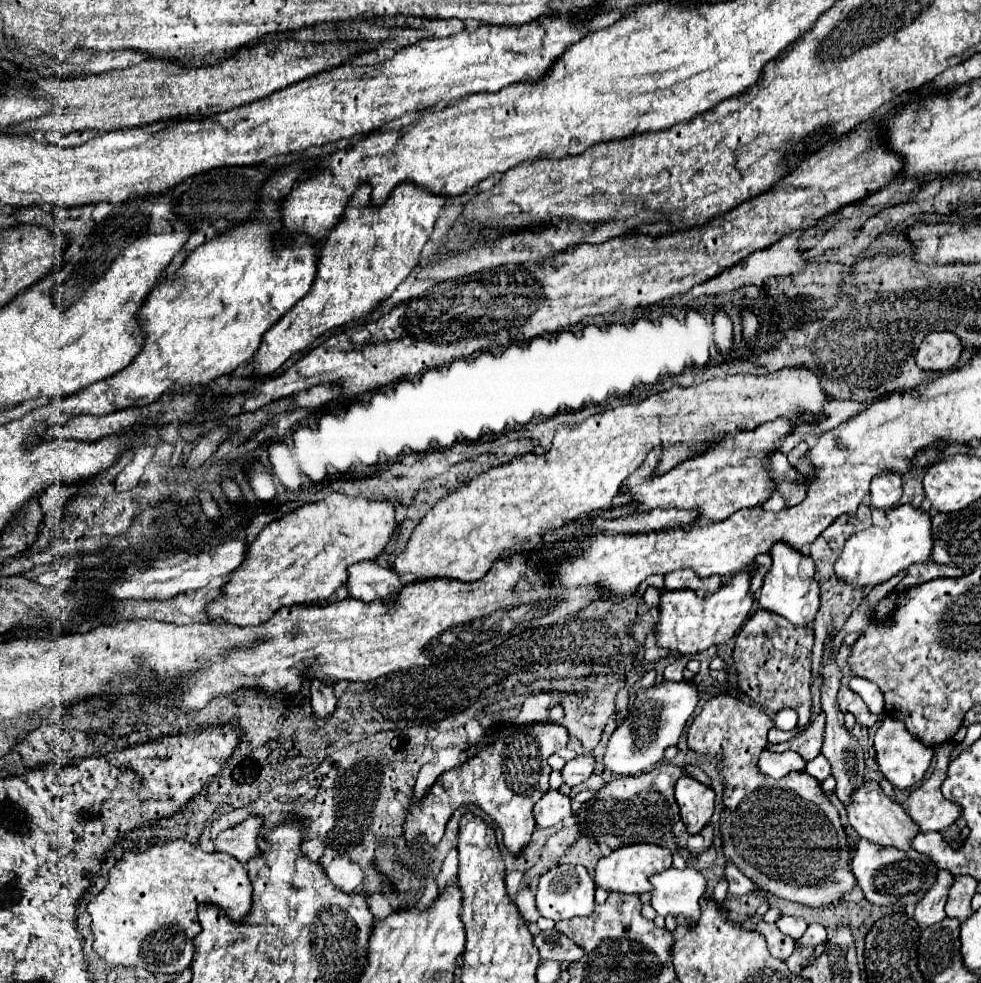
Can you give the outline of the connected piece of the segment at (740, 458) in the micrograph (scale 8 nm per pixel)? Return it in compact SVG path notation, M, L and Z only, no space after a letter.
M776 419L758 425L752 431L742 431L732 439L718 441L710 451L678 463L664 475L654 475L660 459L660 451L652 451L632 477L626 479L622 495L630 495L638 509L696 509L704 523L716 523L728 519L732 513L748 507L762 505L772 491L776 481L768 473L768 459L780 449L782 437L794 433L788 419Z

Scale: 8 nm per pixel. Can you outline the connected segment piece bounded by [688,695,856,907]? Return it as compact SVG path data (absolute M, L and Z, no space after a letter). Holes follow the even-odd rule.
M716 695L706 701L700 715L688 727L688 747L692 751L708 757L720 755L722 759L720 781L724 785L724 807L720 815L720 831L724 855L754 885L758 885L758 889L768 891L780 899L796 901L808 907L844 903L846 895L856 885L856 879L848 867L850 851L846 841L838 841L846 839L840 813L824 797L820 781L816 781L806 771L792 771L782 779L772 779L760 773L758 759L768 745L766 735L772 727L772 717L732 695ZM822 829L830 837L826 843L806 841L806 845L800 847L798 843L798 849L794 847L794 837L790 837L792 833ZM806 885L824 885L824 889L804 889Z

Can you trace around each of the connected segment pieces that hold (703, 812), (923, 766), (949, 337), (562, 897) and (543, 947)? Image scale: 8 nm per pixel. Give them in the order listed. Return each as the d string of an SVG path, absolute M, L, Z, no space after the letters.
M682 777L676 783L676 801L680 807L680 817L686 825L686 831L700 831L712 817L714 813L714 791L692 779L692 777Z
M886 717L876 735L874 735L874 749L876 749L876 763L882 771L882 775L896 787L896 789L908 789L912 785L916 785L924 773L930 767L930 761L934 757L934 749L932 747L924 747L916 737L912 737L904 723L900 723L898 719Z
M928 333L916 353L916 363L924 371L950 371L962 355L962 341L954 333Z
M556 865L538 881L536 909L542 917L562 921L572 917L588 917L594 911L594 881L582 865Z
M542 931L534 937L534 945L540 951L542 961L556 959L556 961L576 961L582 959L584 951L572 943L566 935L558 931Z

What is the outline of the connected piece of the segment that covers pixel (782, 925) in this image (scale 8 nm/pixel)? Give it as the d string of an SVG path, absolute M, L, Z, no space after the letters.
M782 915L776 925L778 925L778 929L780 929L782 933L790 935L794 941L800 939L800 935L802 935L802 933L806 931L806 927L808 927L808 923L806 923L804 919L796 919L796 917L788 917L788 915Z

